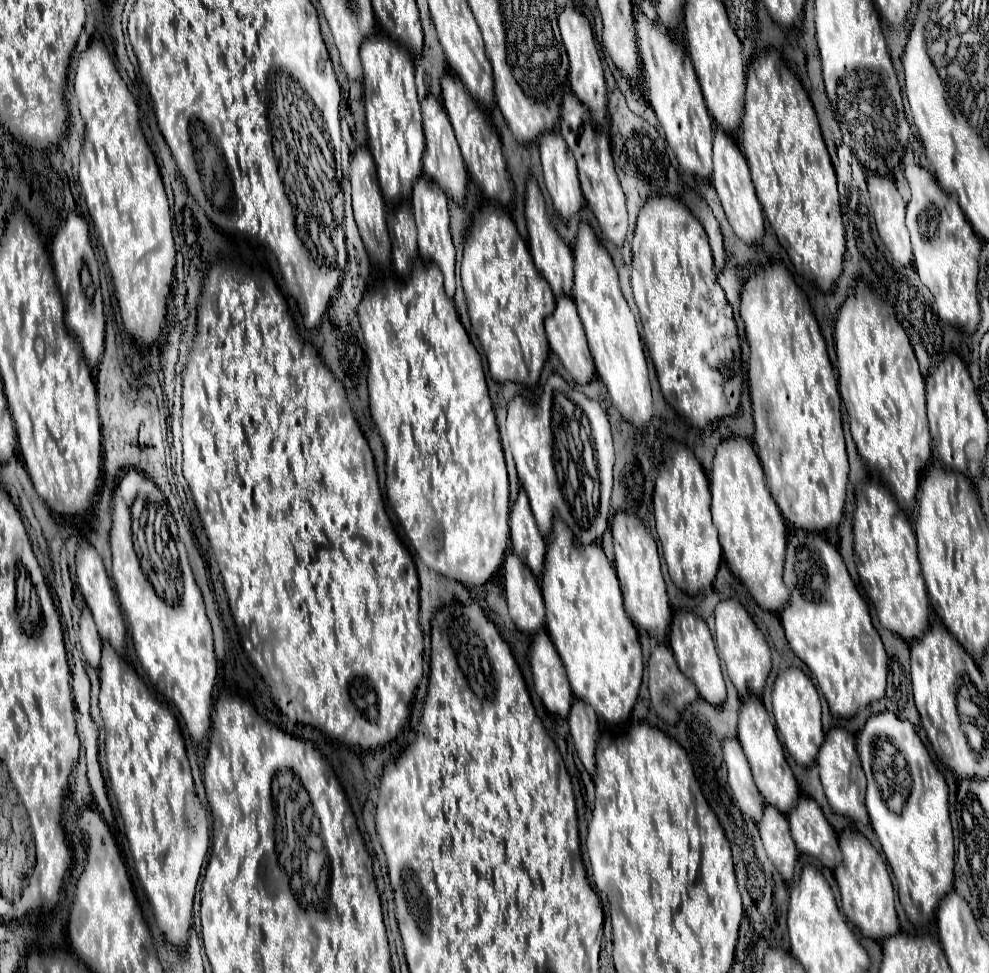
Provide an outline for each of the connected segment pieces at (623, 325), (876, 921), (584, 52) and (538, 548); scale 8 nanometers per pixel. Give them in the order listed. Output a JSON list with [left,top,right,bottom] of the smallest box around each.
[[573,222,651,428],[835,828,899,940],[559,6,607,126],[509,488,545,576]]

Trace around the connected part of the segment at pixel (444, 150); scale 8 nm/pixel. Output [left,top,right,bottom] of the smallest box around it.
[421,94,467,204]

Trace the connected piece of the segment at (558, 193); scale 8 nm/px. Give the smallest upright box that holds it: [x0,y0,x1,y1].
[539,130,583,220]

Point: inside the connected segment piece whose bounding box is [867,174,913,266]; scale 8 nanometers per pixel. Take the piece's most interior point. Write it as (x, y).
(888, 207)

